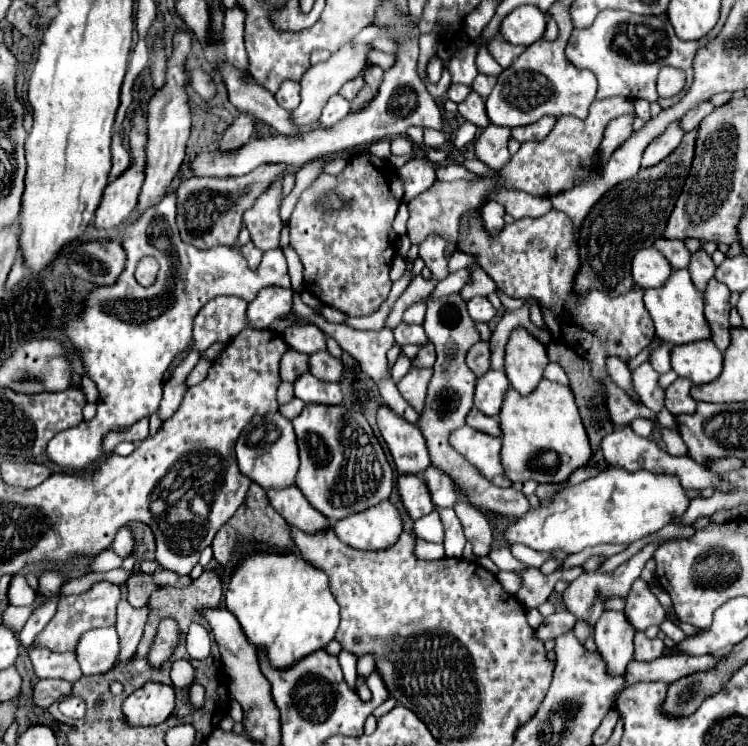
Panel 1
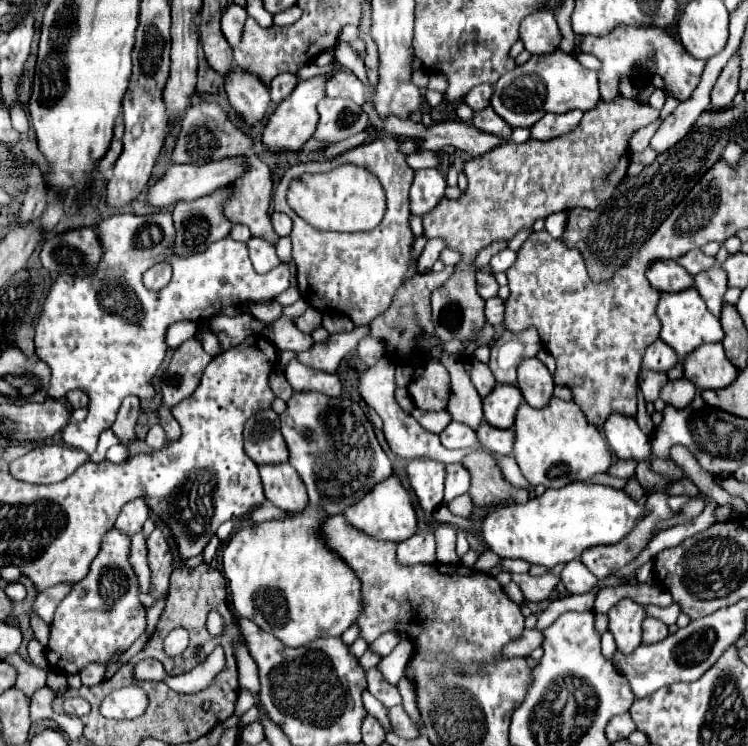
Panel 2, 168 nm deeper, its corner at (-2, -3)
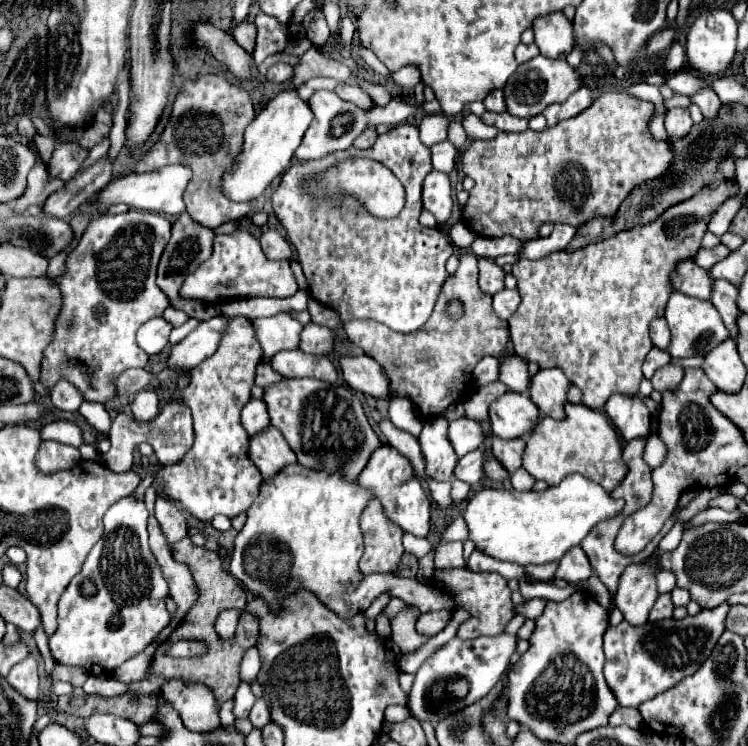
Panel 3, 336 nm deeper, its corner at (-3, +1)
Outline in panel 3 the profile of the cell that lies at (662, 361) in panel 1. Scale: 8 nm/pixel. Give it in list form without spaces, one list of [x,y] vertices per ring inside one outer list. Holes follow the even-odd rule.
[[[656,317],[656,319],[650,323],[650,339],[652,339],[652,343],[654,343],[656,347],[668,349],[668,343],[670,343],[670,329],[668,329],[664,317]]]

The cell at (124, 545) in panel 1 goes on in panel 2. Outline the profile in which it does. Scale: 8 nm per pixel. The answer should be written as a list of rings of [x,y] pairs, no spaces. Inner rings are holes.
[[[135,499],[135,501],[127,503],[127,505],[121,509],[115,527],[117,527],[121,533],[127,533],[129,537],[133,537],[135,533],[141,531],[143,523],[147,521],[147,517],[149,517],[149,509],[147,509],[145,501],[143,501],[143,499]]]

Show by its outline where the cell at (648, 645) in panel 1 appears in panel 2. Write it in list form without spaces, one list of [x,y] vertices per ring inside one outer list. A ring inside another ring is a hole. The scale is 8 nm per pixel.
[[[645,619],[643,621],[643,641],[641,643],[659,643],[669,635],[667,625],[659,623],[657,619]]]

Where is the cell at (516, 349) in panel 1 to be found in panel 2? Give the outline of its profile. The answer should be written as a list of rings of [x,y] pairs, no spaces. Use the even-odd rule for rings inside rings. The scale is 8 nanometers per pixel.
[[[527,357],[517,367],[517,387],[523,393],[525,403],[531,407],[543,407],[553,395],[553,375],[537,357]]]

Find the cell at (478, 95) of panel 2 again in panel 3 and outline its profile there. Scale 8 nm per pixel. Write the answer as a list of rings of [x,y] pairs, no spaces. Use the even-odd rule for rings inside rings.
[[[492,91],[492,95],[488,95],[488,99],[484,99],[484,105],[488,111],[494,111],[494,113],[506,113],[508,111],[502,91]]]

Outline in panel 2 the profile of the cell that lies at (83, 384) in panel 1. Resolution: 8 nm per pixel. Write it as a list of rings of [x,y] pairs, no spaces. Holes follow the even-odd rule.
[[[81,389],[69,391],[69,393],[65,395],[65,399],[69,401],[69,405],[71,405],[73,409],[79,409],[79,407],[87,407],[87,403],[89,403],[89,397],[87,397],[87,393],[85,393],[85,391],[81,391]]]

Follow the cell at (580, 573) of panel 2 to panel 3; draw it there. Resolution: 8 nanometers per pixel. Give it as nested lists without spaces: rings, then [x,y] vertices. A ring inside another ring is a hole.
[[[576,545],[572,549],[568,549],[564,553],[564,557],[558,561],[558,569],[556,569],[556,577],[568,581],[568,583],[576,583],[576,581],[586,581],[592,575],[592,567],[588,563],[586,553]]]

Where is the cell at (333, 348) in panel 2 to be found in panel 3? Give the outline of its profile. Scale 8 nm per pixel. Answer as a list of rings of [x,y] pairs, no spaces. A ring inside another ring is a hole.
[[[314,321],[302,327],[300,349],[310,355],[330,355],[334,349],[334,333],[328,327],[322,327]]]

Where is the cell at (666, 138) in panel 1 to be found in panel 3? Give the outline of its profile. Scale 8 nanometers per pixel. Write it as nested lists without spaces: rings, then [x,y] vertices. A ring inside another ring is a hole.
[[[673,108],[666,115],[666,131],[668,137],[684,137],[692,129],[693,121],[686,108]]]

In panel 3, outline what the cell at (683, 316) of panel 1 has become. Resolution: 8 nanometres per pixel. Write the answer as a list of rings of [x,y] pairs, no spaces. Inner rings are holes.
[[[674,291],[668,305],[666,305],[666,321],[672,333],[672,341],[668,347],[668,353],[674,359],[684,359],[684,357],[704,357],[710,353],[716,345],[720,345],[724,339],[728,339],[728,329],[724,327],[716,307],[710,301],[702,299],[692,299],[680,291]]]

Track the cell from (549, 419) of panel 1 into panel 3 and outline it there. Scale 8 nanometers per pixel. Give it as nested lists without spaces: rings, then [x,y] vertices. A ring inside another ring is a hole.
[[[566,403],[564,421],[544,417],[540,421],[540,427],[536,427],[536,435],[528,439],[524,451],[524,469],[534,479],[548,481],[548,485],[560,483],[560,477],[568,475],[568,471],[580,471],[584,477],[602,485],[606,491],[612,491],[620,483],[620,479],[608,477],[606,467],[610,463],[620,461],[622,461],[622,443],[610,419],[600,411],[588,409],[586,405],[572,405],[572,403]],[[570,453],[574,453],[574,457],[570,457]]]

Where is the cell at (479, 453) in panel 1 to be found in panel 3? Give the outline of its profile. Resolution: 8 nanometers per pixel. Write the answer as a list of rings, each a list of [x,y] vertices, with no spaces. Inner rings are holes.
[[[468,419],[452,421],[450,429],[448,429],[448,437],[450,437],[450,443],[458,457],[464,457],[468,452],[482,446],[484,442],[479,423],[468,421]]]

